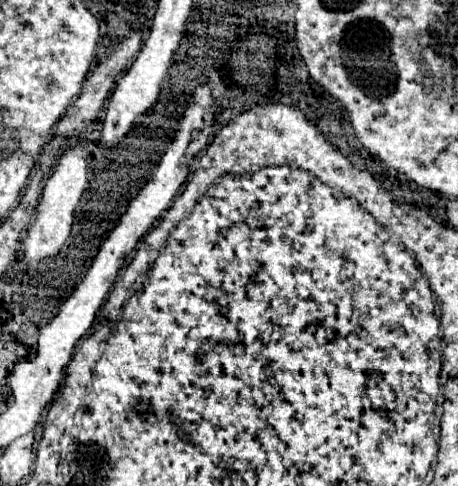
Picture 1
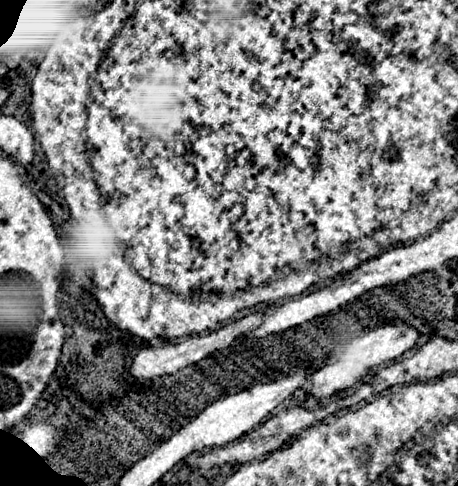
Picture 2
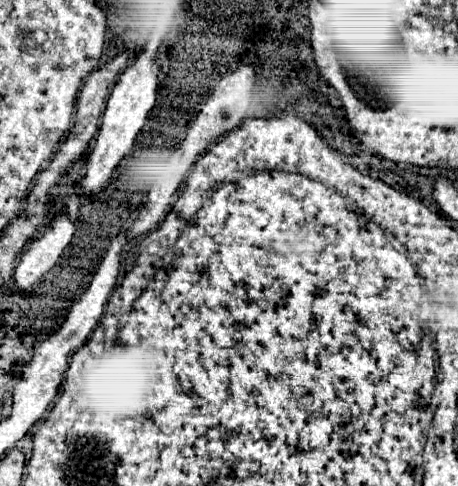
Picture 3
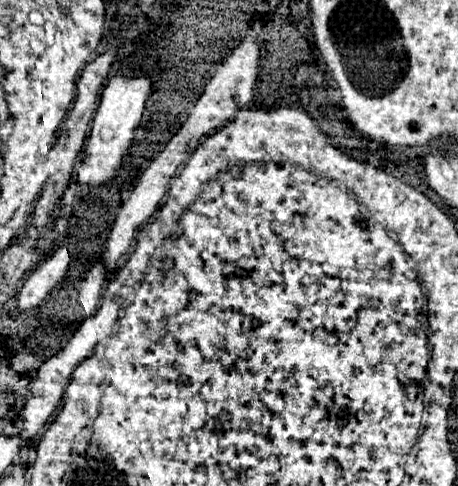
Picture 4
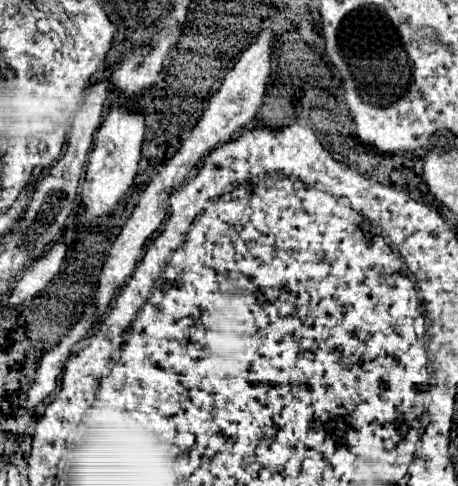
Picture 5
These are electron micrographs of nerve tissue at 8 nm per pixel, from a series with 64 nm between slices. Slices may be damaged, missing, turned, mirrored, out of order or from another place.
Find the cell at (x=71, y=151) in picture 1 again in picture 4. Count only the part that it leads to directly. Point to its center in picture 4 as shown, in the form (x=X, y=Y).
(x=46, y=276)

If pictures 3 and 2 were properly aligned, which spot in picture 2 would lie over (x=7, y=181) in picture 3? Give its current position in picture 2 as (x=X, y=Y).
(x=379, y=418)

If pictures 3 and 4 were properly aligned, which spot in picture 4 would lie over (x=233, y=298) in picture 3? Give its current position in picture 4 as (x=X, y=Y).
(x=229, y=286)

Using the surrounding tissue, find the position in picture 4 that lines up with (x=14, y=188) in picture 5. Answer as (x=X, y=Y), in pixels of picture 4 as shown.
(x=18, y=200)

